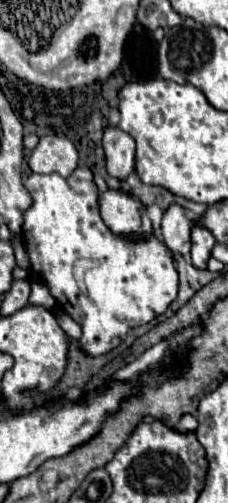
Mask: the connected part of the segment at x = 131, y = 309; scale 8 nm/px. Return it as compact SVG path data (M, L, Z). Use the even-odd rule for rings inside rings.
M78 166L68 180L60 174L30 174L24 184L34 200L24 214L24 246L30 256L32 272L42 278L60 308L82 326L78 348L86 352L86 356L96 358L108 354L118 344L122 344L132 328L148 324L152 318L166 312L168 304L178 294L178 272L174 268L172 256L168 254L166 246L156 240L154 234L148 240L126 240L108 230L98 210L100 192L94 184L90 168ZM76 258L92 260L94 268L86 270L82 276L74 276L72 266Z

